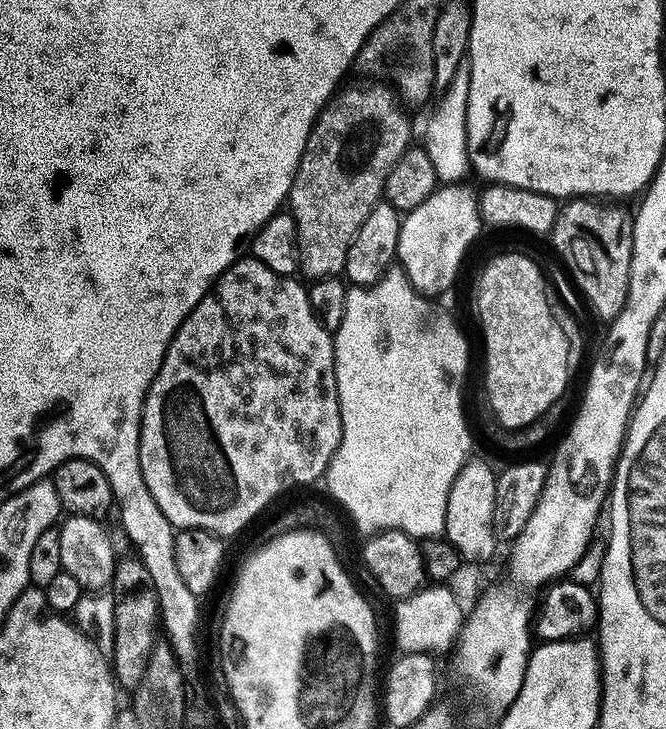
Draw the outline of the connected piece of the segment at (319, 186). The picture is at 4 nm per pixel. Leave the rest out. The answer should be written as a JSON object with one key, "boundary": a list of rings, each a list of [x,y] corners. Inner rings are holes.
{"boundary":[[[380,82],[369,84],[372,84],[369,88],[345,87],[321,112],[312,130],[312,137],[308,140],[300,168],[296,171],[296,180],[292,183],[290,214],[296,223],[298,268],[312,282],[344,276],[346,258],[350,258],[350,246],[354,246],[358,230],[366,226],[366,218],[370,218],[370,214],[374,214],[376,207],[381,204],[384,181],[390,178],[402,154],[406,154],[414,144],[412,120],[403,112],[405,109],[397,93]]]}

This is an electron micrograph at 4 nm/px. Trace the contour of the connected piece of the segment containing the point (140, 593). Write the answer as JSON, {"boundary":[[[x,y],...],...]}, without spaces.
{"boundary":[[[130,556],[128,560],[121,559],[117,563],[112,595],[115,602],[114,675],[121,689],[135,690],[144,680],[144,675],[148,672],[148,663],[158,646],[156,634],[158,626],[160,630],[162,624],[160,595],[157,593],[154,578],[134,556]]]}

